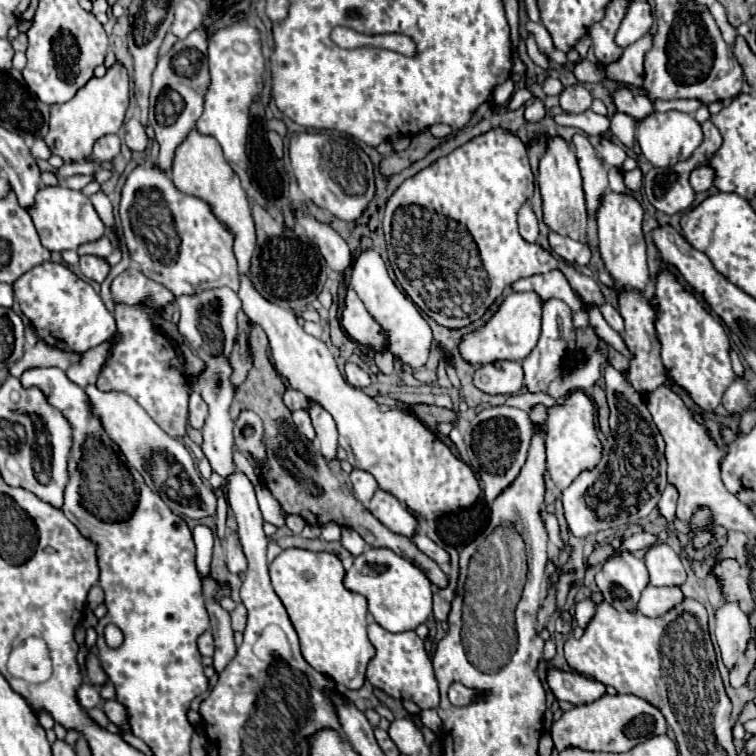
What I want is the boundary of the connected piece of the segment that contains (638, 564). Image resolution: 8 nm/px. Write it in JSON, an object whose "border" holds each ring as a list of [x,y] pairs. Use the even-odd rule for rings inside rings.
{"border":[[[629,552],[611,556],[597,572],[597,586],[605,596],[605,602],[617,610],[637,610],[639,596],[647,584],[649,572],[645,562]]]}

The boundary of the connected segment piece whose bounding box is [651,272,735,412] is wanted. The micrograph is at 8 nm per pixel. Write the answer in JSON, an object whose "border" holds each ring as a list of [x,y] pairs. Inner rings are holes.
{"border":[[[659,272],[651,302],[657,306],[657,334],[663,346],[661,360],[669,378],[687,390],[701,410],[713,412],[721,404],[727,386],[735,380],[729,360],[729,338],[721,322],[669,272]]]}

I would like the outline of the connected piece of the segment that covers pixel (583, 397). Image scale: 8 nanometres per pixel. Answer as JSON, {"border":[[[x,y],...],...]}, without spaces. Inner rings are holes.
{"border":[[[573,390],[567,398],[567,404],[557,404],[547,414],[547,470],[551,480],[559,490],[565,490],[583,470],[595,468],[601,458],[601,440],[597,438],[595,428],[595,408],[591,398],[583,390]]]}

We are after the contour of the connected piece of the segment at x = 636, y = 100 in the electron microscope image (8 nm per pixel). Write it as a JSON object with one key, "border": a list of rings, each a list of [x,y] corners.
{"border":[[[619,88],[613,94],[613,100],[615,100],[615,106],[617,106],[619,112],[625,112],[627,116],[633,116],[635,124],[639,124],[645,116],[649,116],[653,112],[651,102],[645,96],[639,96],[639,94],[631,92],[629,88]]]}

